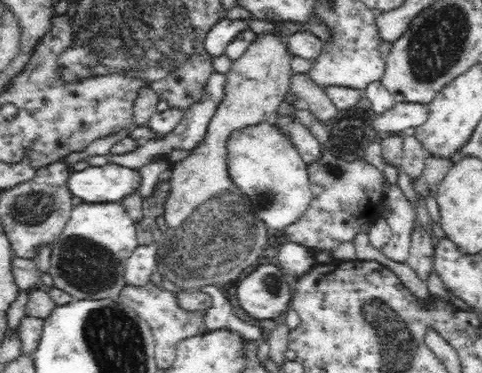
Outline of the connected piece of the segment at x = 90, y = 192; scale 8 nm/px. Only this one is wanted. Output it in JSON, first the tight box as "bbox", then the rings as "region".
{"bbox":[68,163,143,203],"region":[[[110,163],[73,171],[71,175],[68,189],[83,202],[120,203],[134,194],[139,194],[143,181],[139,169]]]}

